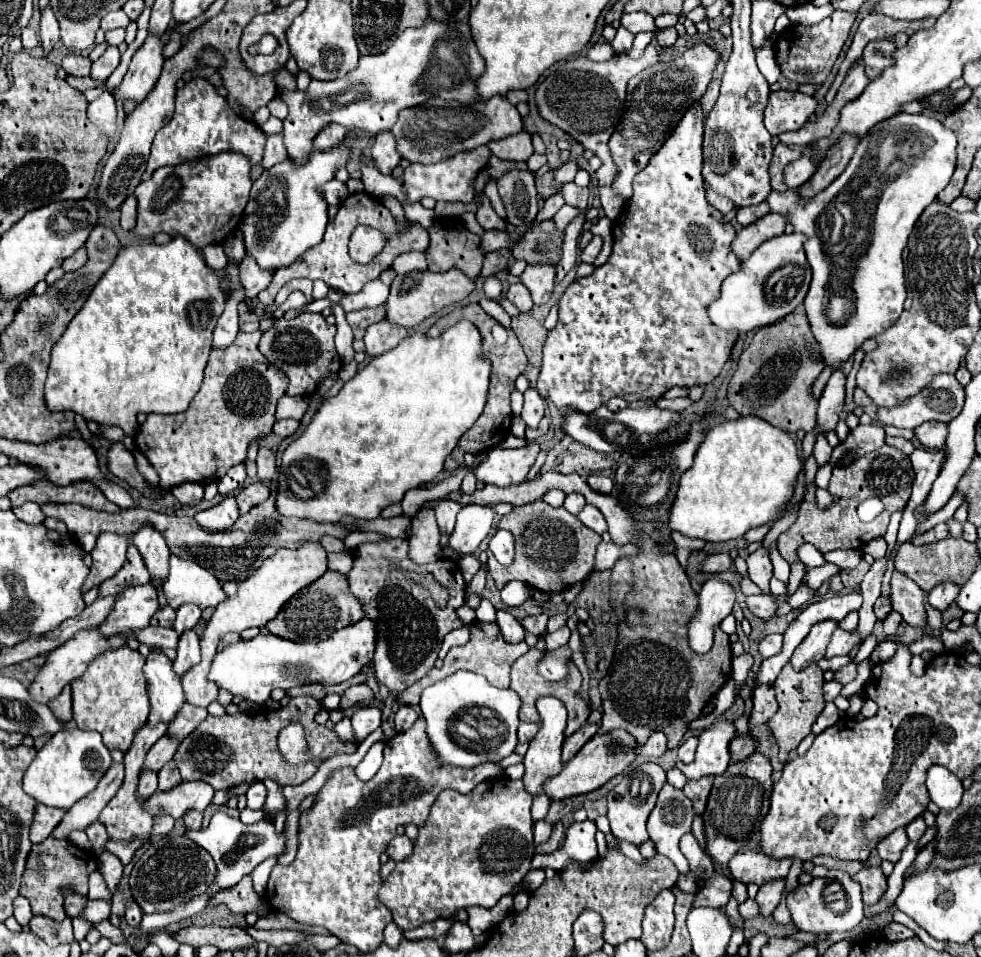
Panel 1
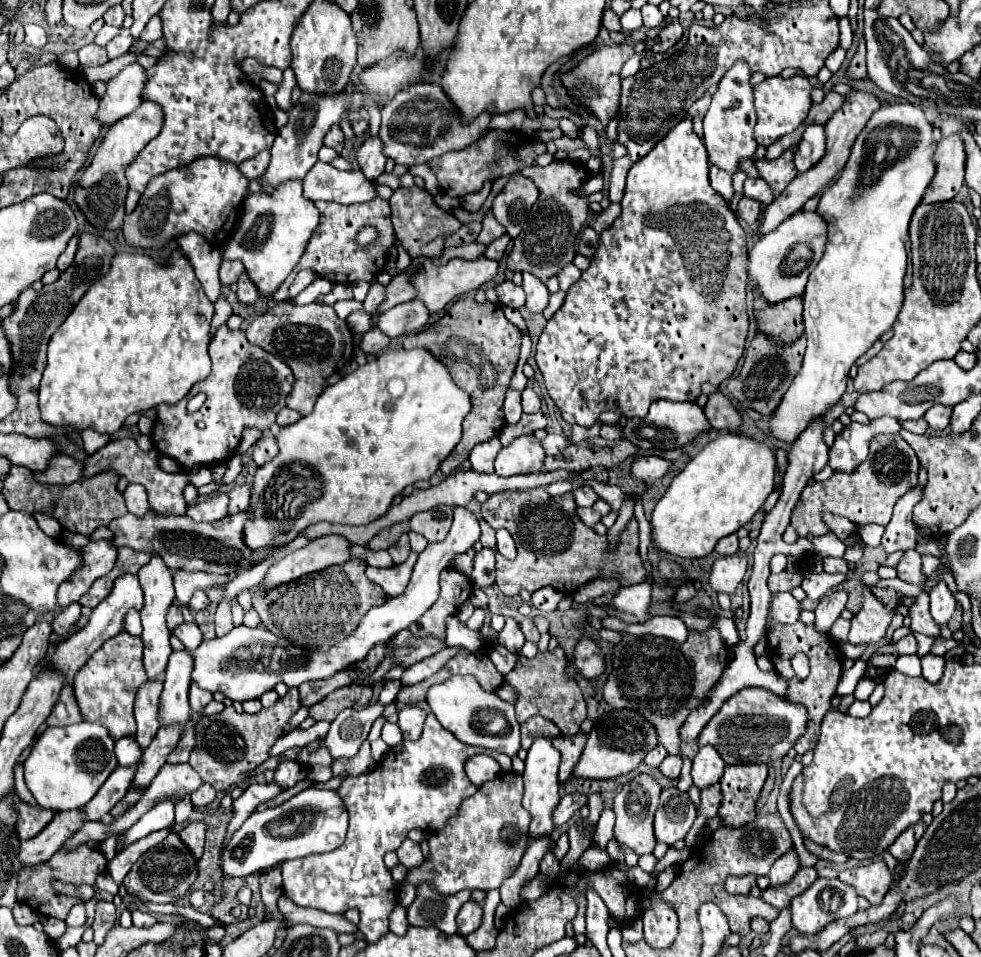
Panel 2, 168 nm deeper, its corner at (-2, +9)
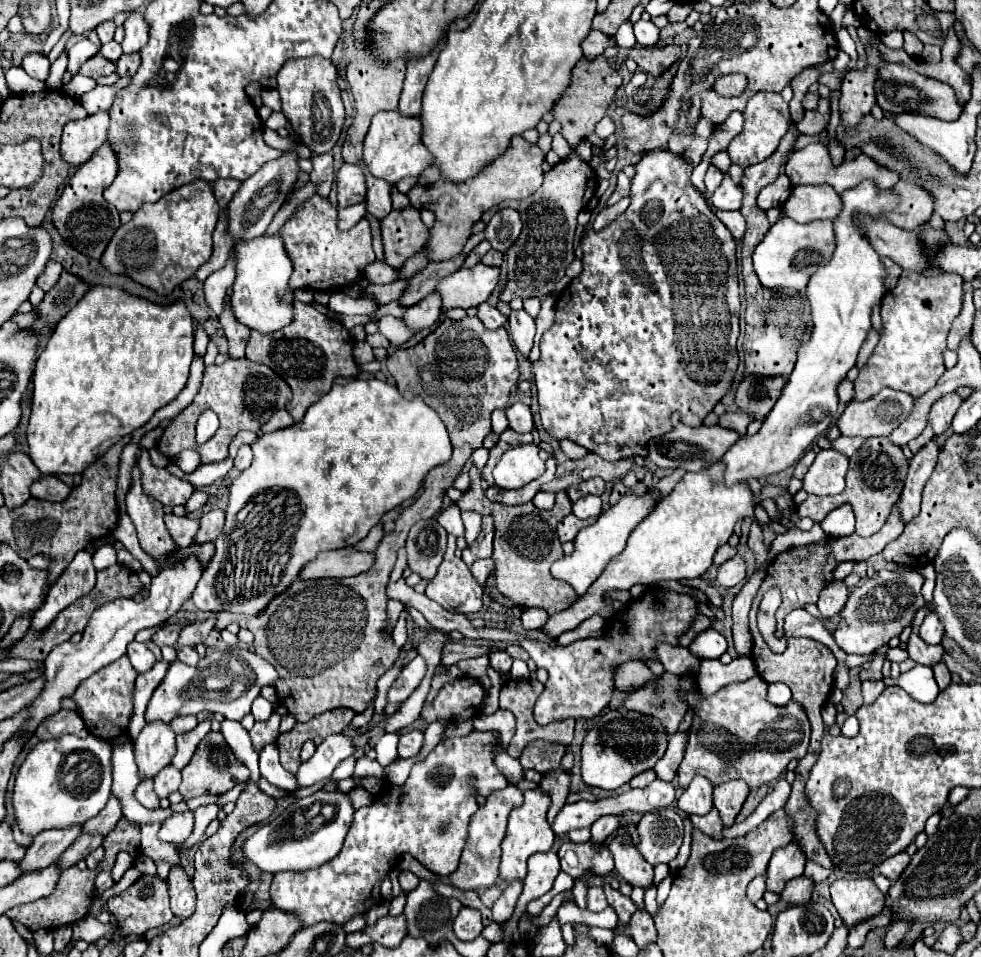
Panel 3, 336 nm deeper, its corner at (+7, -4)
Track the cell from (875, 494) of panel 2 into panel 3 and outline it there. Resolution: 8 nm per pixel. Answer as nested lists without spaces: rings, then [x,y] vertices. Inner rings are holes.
[[[870,437],[864,441],[864,447],[860,447],[860,451],[856,451],[856,455],[850,457],[846,489],[840,495],[830,495],[830,497],[810,495],[798,507],[798,515],[810,517],[814,521],[822,521],[828,511],[840,507],[842,503],[850,503],[856,515],[856,535],[870,537],[880,531],[880,527],[884,525],[890,513],[892,503],[896,503],[896,499],[900,497],[906,473],[908,473],[908,459],[904,457],[902,449],[896,443],[892,443],[888,437]]]

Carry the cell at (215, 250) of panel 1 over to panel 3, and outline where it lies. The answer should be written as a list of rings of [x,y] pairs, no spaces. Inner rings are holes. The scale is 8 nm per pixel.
[[[198,329],[194,337],[194,355],[206,355],[206,345],[208,345],[208,335]]]

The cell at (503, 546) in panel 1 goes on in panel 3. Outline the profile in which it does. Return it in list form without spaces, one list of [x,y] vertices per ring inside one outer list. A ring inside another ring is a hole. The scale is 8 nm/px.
[[[480,559],[476,565],[470,567],[472,577],[480,581],[480,587],[484,587],[484,583],[486,583],[486,579],[488,579],[492,567],[494,567],[494,559]]]

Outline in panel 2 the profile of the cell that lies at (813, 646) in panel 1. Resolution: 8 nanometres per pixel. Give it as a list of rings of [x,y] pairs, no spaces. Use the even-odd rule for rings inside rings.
[[[843,590],[839,592],[831,592],[827,596],[821,598],[821,602],[815,608],[815,628],[821,634],[827,634],[833,626],[833,622],[841,616],[841,612],[845,610],[847,604],[847,594]]]

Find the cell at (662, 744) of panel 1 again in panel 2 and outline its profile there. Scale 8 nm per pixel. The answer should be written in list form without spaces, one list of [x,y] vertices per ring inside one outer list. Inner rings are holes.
[[[657,744],[653,750],[649,750],[649,754],[645,756],[645,764],[649,764],[649,766],[659,766],[663,760],[665,760],[665,756],[667,756],[667,750],[661,746],[661,744]]]

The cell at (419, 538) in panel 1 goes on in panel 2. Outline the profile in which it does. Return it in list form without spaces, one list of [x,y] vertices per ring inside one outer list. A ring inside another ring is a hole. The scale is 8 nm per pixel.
[[[411,552],[409,558],[403,564],[397,564],[393,568],[389,568],[387,572],[383,572],[383,568],[367,566],[367,576],[375,584],[379,584],[389,596],[399,596],[405,590],[409,578],[411,578],[411,572],[413,572],[413,566],[417,562],[417,556],[419,556],[417,552]]]

